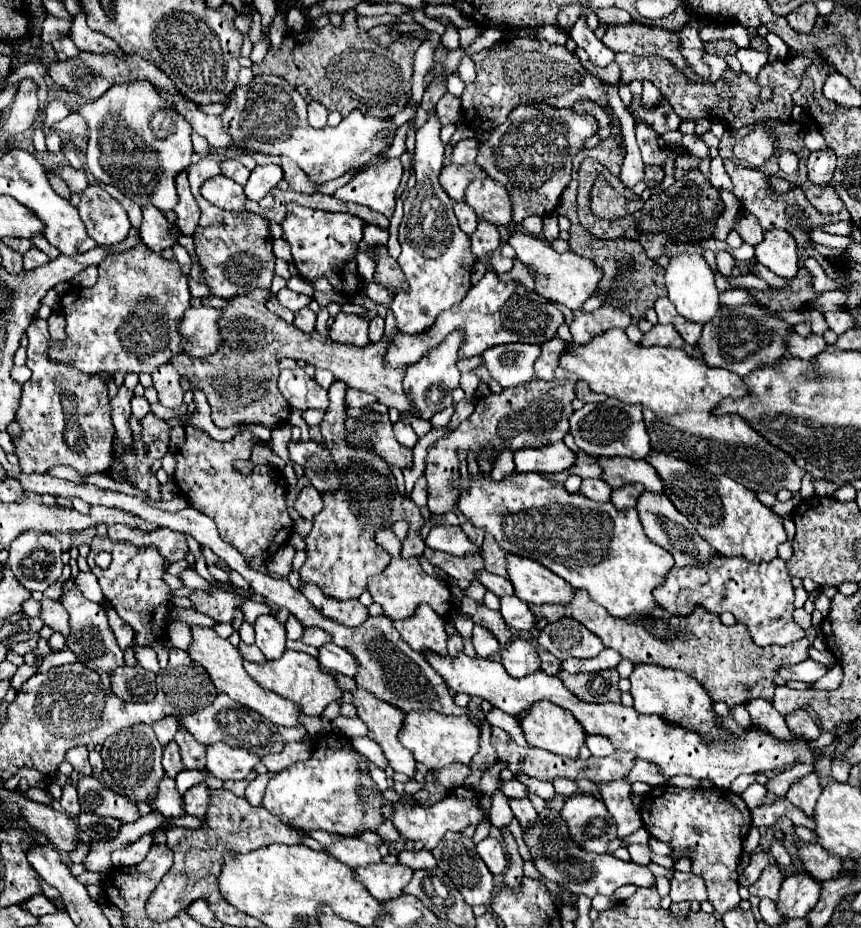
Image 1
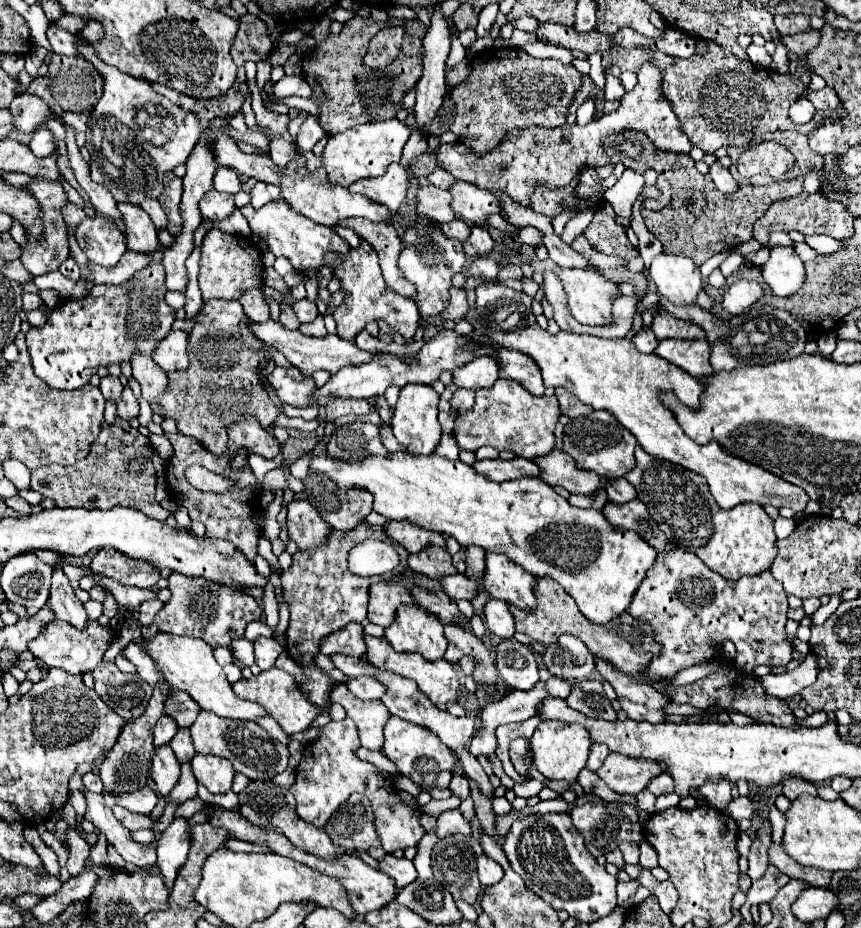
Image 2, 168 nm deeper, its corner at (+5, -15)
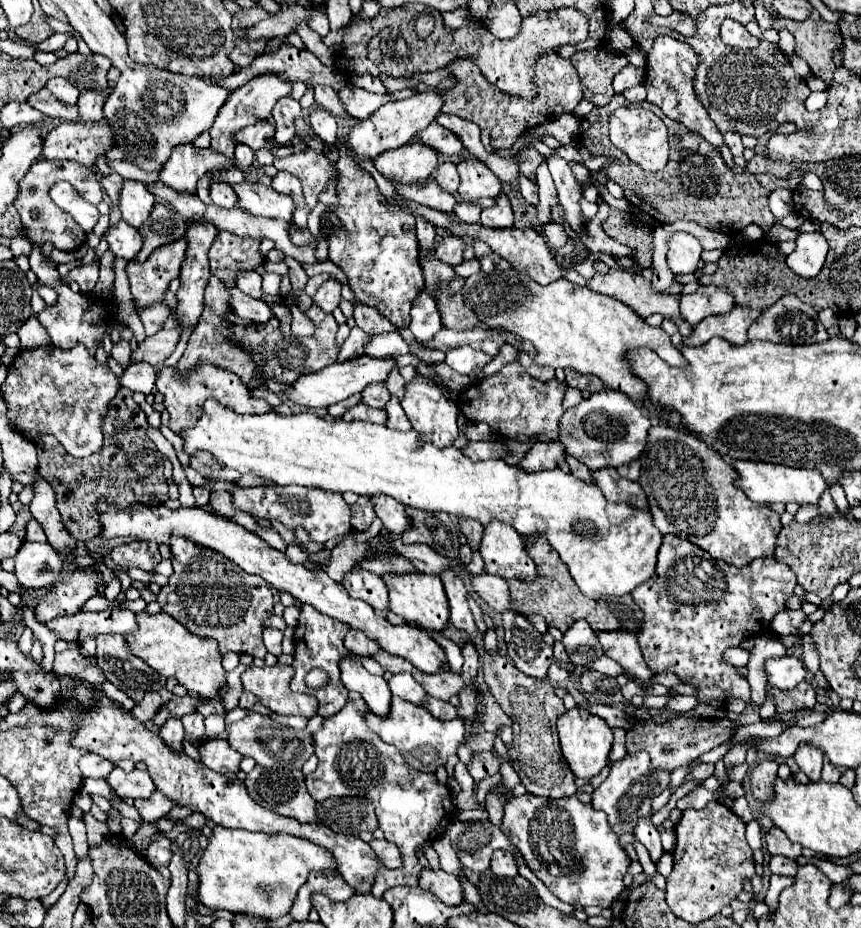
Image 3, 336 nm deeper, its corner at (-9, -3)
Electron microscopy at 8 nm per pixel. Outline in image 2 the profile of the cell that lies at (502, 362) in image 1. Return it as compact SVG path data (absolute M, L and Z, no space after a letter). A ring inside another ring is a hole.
M479 356L473 362L465 364L463 368L457 368L453 372L453 382L459 388L469 388L469 390L491 388L499 378L499 370L501 364L497 364L493 356Z

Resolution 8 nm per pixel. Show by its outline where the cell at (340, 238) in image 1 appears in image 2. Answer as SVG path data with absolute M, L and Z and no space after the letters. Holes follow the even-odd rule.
M277 200L277 202L269 202L265 204L263 208L255 210L251 204L243 206L241 208L243 216L249 220L249 226L253 232L259 232L261 236L265 236L267 240L267 246L269 250L279 258L279 256L285 256L291 266L307 276L311 268L323 268L325 266L325 254L327 252L339 252L339 254L345 254L349 250L349 244L335 232L335 228L329 228L329 226L321 226L297 212L293 212L293 208L289 208L283 200Z

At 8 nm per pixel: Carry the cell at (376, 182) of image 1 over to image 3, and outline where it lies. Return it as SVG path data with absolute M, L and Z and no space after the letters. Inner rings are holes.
M421 142L405 144L395 152L385 152L373 160L375 168L387 178L397 180L401 184L423 182L433 174L439 164L439 154L435 148L427 148Z

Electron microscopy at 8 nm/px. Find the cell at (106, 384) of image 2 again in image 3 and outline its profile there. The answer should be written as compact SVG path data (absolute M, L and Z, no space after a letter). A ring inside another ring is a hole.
M119 340L117 344L113 344L113 350L111 350L113 358L123 366L127 368L129 366L129 356L131 356L131 346L127 340Z

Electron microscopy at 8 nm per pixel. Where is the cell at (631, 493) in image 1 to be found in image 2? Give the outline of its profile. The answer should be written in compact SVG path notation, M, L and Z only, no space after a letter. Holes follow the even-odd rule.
M625 478L609 480L607 486L605 486L605 492L607 492L609 500L615 502L615 504L625 504L625 502L637 498L637 492L635 492L633 484L629 484Z

